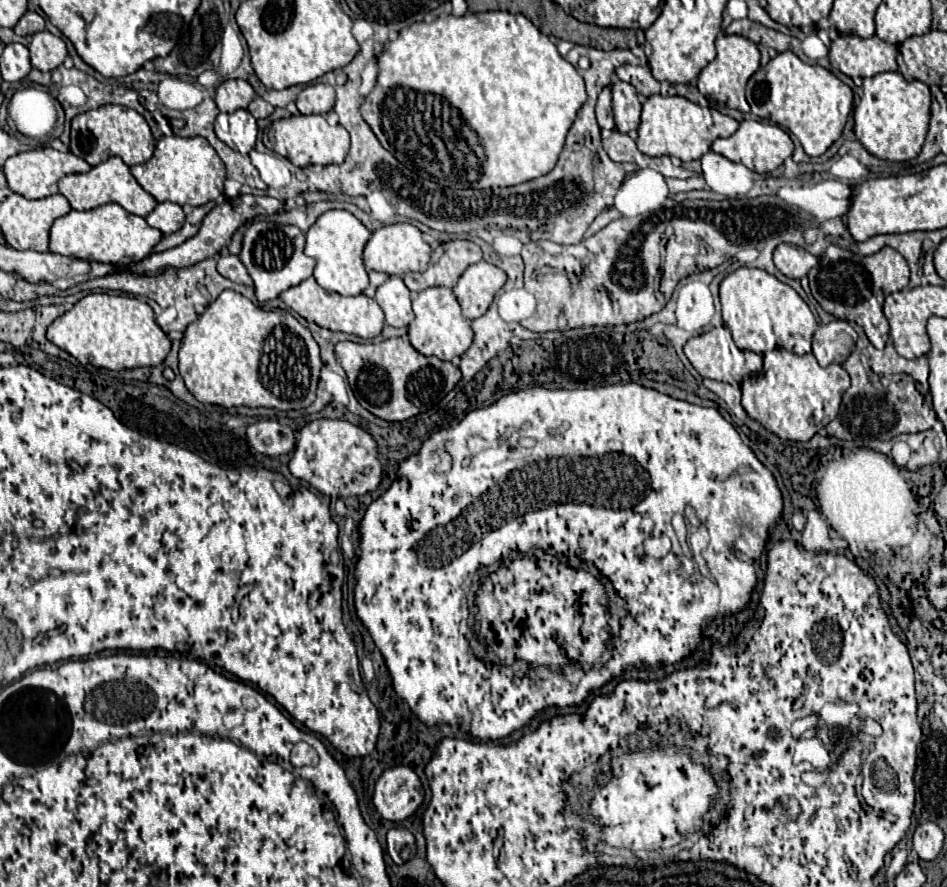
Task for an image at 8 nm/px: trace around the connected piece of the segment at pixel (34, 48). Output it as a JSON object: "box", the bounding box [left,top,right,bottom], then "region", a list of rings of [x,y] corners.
{"box":[28,30,68,72],"region":[[[48,30],[32,34],[28,50],[30,50],[32,66],[38,68],[40,72],[56,70],[64,62],[64,58],[68,56],[64,40],[54,36],[54,34],[50,34]]]}

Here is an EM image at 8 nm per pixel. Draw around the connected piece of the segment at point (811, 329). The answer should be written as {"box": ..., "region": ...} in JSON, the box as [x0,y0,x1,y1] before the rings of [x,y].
{"box":[720,266,818,354],"region":[[[742,266],[722,280],[720,302],[724,324],[732,332],[732,338],[740,350],[764,354],[766,350],[782,346],[794,354],[811,352],[812,336],[818,328],[816,318],[798,292],[780,282],[776,276],[760,268]]]}

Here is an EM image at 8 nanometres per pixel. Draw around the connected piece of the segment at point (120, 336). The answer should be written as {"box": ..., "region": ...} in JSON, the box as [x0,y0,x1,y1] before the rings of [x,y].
{"box":[48,294,170,370],"region":[[[116,294],[84,296],[72,310],[50,324],[48,340],[72,354],[80,364],[108,370],[158,366],[170,352],[170,340],[156,324],[152,308],[134,296]]]}

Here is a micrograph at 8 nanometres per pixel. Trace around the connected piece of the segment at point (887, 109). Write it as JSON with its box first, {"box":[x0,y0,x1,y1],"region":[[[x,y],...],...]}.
{"box":[854,72,930,162],"region":[[[882,72],[872,78],[864,78],[862,98],[854,110],[854,134],[862,146],[876,158],[890,162],[904,162],[916,158],[930,120],[930,88],[918,80],[904,80],[900,72]]]}

